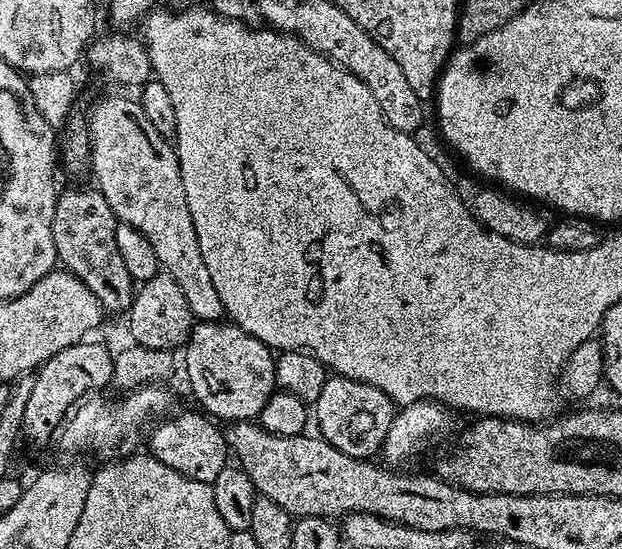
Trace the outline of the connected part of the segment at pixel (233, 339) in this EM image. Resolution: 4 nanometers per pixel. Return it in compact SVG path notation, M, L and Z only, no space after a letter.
M206 320L193 327L188 343L182 348L182 372L188 375L188 384L192 387L197 402L201 404L199 407L216 422L255 421L266 406L266 402L272 397L272 393L277 391L273 349L231 322Z

